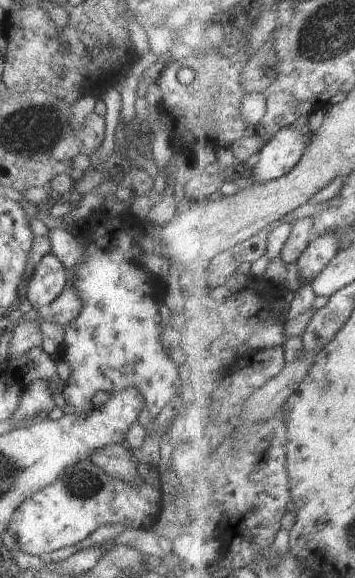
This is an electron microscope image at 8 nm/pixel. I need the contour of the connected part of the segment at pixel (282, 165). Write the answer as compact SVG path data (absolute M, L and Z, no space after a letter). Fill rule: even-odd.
M286 128L278 132L258 152L259 160L252 168L249 182L271 182L290 173L300 163L308 142L306 129Z

